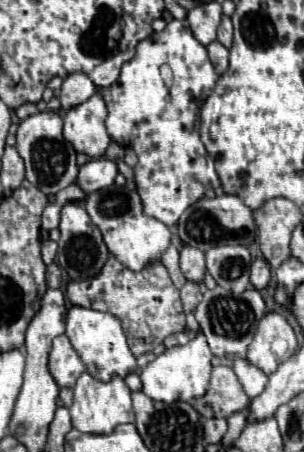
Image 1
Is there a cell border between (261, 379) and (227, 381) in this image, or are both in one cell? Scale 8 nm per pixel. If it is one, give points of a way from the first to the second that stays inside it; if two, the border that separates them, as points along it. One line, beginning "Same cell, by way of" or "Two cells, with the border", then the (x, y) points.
Two cells, with the border (235, 372), (237, 380), (239, 380), (241, 386), (243, 387), (243, 390), (247, 393), (247, 396), (249, 396), (250, 399)

